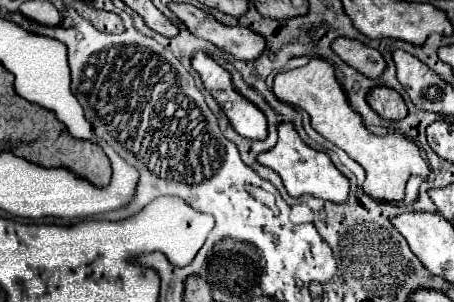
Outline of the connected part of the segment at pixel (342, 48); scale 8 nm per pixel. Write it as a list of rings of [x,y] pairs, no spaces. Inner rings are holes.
[[[337,38],[333,42],[333,52],[347,62],[351,68],[359,70],[361,74],[365,74],[367,78],[377,78],[385,72],[385,60],[383,56],[375,50],[369,48],[357,40],[349,40],[349,38]]]

